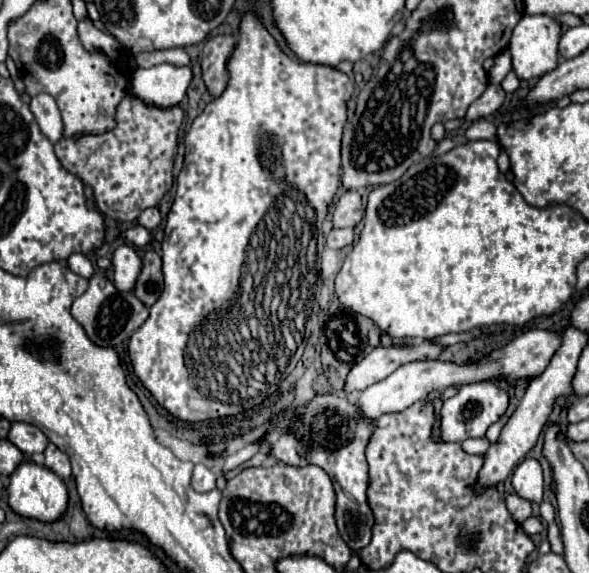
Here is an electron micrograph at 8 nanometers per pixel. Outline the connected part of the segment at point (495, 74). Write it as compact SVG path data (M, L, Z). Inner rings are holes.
M503 50L501 54L495 56L495 64L491 68L491 84L499 84L509 70L511 70L511 54L509 50Z

